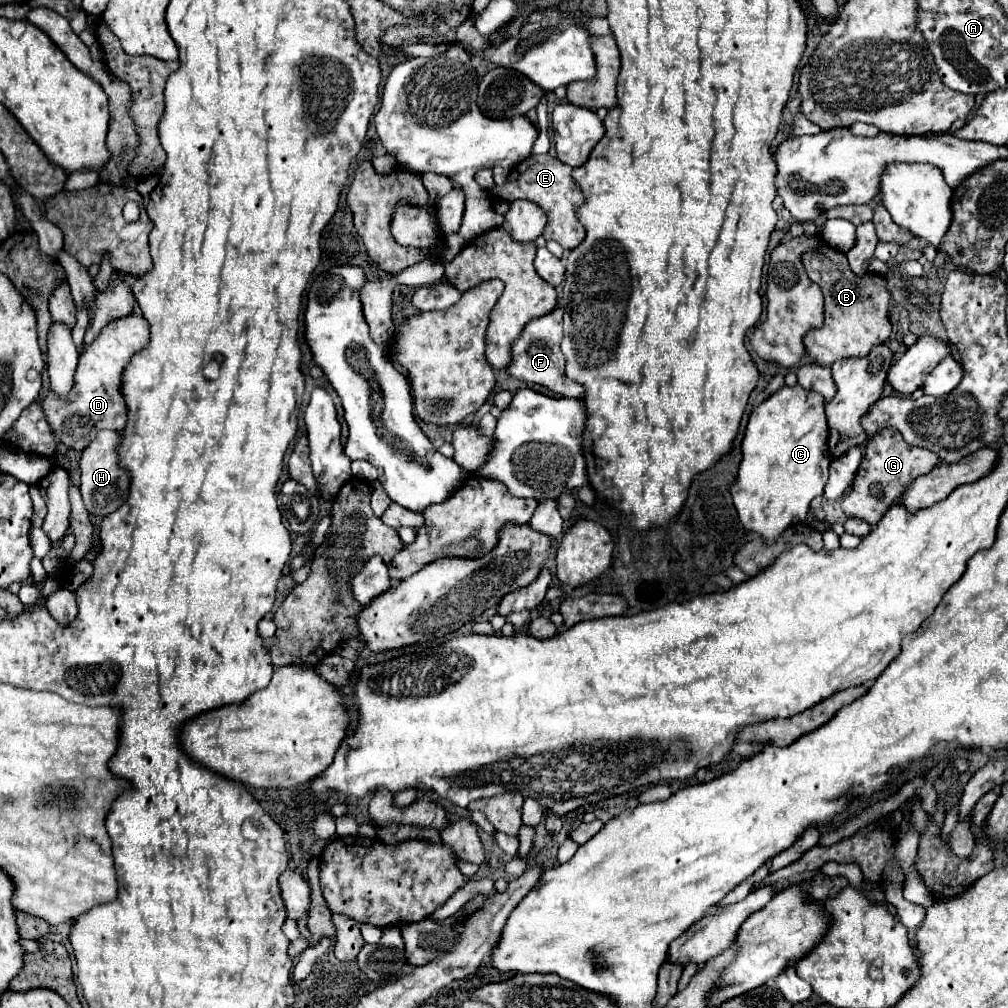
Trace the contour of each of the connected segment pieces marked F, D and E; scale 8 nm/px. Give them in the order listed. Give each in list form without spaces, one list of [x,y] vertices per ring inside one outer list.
[[[557,307],[549,315],[533,319],[525,325],[525,331],[513,343],[513,363],[509,365],[507,371],[521,381],[545,385],[561,397],[581,397],[581,395],[585,395],[585,387],[581,383],[573,383],[565,375],[565,357],[563,357],[561,347],[559,347],[561,339],[563,339],[563,309]]]
[[[129,315],[125,319],[117,319],[117,323],[109,323],[99,339],[95,339],[95,343],[81,353],[69,399],[57,399],[57,395],[51,395],[51,391],[43,393],[45,417],[53,429],[53,435],[61,443],[75,451],[83,451],[87,443],[95,439],[97,431],[127,427],[127,407],[121,393],[121,377],[127,363],[131,363],[131,357],[147,347],[149,335],[149,321],[145,317]]]
[[[531,155],[527,161],[519,163],[517,167],[511,169],[507,183],[503,187],[493,187],[491,193],[499,199],[505,201],[513,201],[513,199],[529,199],[537,203],[545,213],[547,213],[547,229],[543,229],[543,237],[549,241],[557,241],[563,249],[571,251],[577,245],[583,243],[585,239],[585,227],[579,223],[577,219],[577,209],[585,203],[585,195],[579,189],[579,185],[575,183],[575,179],[571,177],[571,167],[567,167],[565,163],[561,163],[557,157],[553,155]]]

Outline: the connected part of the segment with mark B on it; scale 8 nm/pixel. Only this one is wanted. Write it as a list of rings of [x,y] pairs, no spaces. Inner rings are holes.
[[[821,245],[817,253],[809,253],[803,259],[809,279],[817,283],[825,295],[825,323],[821,329],[813,329],[805,335],[803,343],[807,355],[817,365],[833,365],[845,357],[865,357],[875,345],[883,345],[891,337],[887,279],[877,273],[855,275],[847,263],[843,251],[829,245]]]

